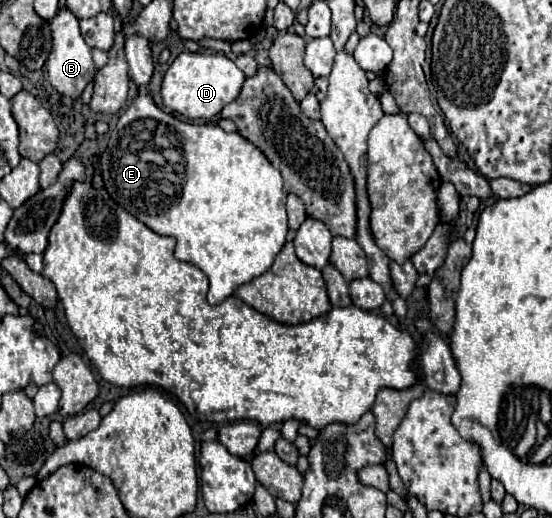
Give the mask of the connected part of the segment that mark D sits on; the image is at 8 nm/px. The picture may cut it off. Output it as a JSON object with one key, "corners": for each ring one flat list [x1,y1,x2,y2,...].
{"corners":[[182,52,172,62,172,66,166,70,160,94,162,94,164,106,170,108,172,112,176,112,188,120,194,120,194,118,210,120,230,100,236,100,244,80,246,80,244,72,230,58,226,58,220,52,202,52,202,54]]}

